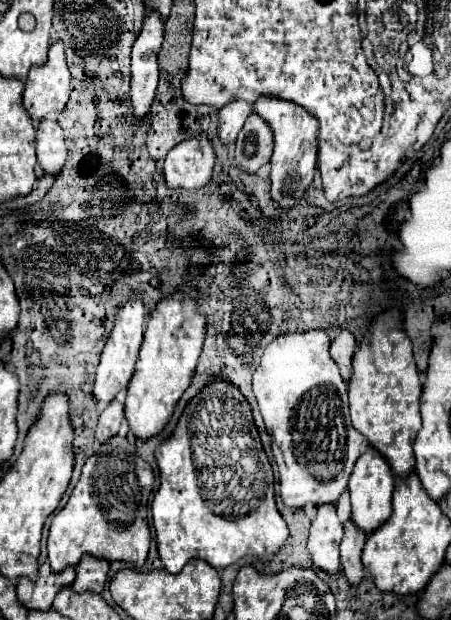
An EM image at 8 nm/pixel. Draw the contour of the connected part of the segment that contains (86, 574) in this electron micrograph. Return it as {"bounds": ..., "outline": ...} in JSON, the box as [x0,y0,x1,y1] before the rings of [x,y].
{"bounds":[72,555,108,593],"outline":[[[84,555],[84,559],[80,559],[80,563],[76,565],[76,579],[72,583],[72,589],[78,593],[84,591],[102,593],[106,579],[108,563],[104,563],[104,559],[92,559],[92,555]]]}

